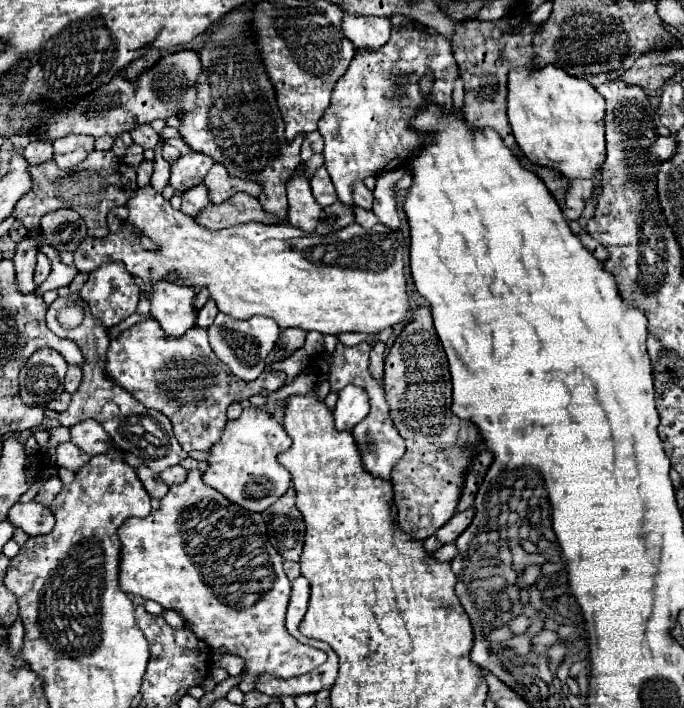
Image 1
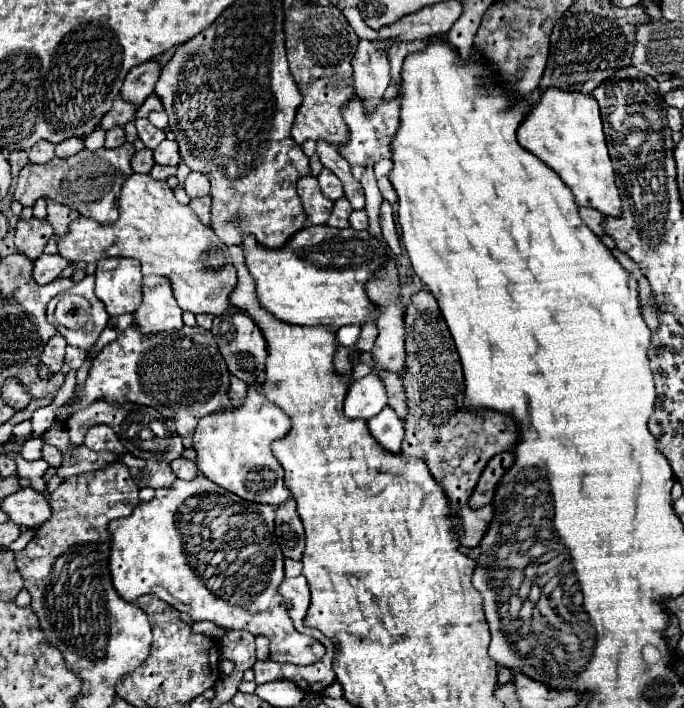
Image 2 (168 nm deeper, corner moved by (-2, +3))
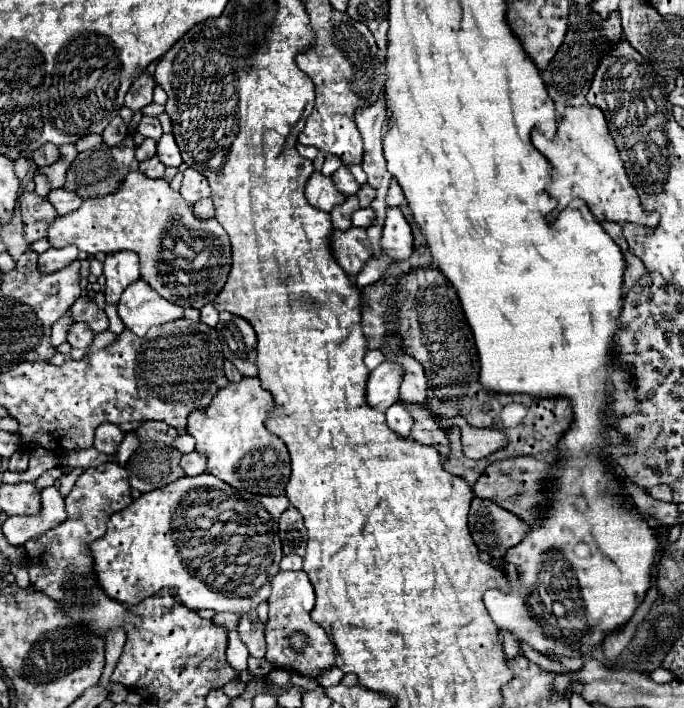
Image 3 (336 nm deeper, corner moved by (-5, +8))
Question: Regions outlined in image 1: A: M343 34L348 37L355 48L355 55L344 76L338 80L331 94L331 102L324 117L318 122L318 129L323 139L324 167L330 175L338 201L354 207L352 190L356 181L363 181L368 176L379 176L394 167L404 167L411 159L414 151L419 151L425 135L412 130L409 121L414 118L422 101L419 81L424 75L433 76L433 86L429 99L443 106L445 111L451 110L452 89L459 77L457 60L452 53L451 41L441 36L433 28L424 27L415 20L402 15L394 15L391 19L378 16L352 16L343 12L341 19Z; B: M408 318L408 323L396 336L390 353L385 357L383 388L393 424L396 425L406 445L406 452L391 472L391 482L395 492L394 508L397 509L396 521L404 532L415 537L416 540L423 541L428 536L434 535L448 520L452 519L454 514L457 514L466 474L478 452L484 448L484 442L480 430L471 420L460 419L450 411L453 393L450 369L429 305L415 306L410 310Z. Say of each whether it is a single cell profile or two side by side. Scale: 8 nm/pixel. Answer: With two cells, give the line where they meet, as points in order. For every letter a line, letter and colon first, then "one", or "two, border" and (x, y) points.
A: two, border (391, 19), (392, 27), (385, 43), (374, 50), (362, 49), (355, 51)
B: one

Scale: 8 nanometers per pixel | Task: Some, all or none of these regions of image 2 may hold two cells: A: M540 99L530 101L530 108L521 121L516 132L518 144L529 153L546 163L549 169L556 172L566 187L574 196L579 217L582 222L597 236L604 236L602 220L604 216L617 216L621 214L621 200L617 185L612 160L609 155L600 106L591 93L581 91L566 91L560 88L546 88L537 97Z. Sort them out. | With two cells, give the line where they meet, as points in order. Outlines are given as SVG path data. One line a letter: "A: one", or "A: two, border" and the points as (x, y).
A: two, border (577, 207), (582, 205), (593, 206), (603, 216)

